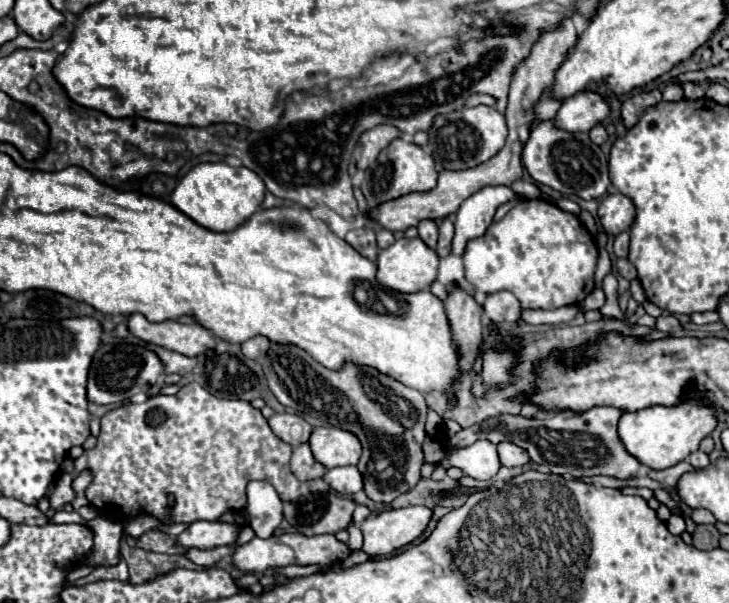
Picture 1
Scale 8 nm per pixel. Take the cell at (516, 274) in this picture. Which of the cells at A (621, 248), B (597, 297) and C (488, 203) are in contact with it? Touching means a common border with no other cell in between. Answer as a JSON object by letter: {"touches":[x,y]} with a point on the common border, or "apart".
{"A":"apart","B":{"touches":[586,296]},"C":{"touches":[475,237]}}

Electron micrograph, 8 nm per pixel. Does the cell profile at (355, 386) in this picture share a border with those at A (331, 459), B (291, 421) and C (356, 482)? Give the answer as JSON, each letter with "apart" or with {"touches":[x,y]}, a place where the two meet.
{"A":{"touches":[350,433]},"B":{"touches":[296,413]},"C":{"touches":[362,476]}}

